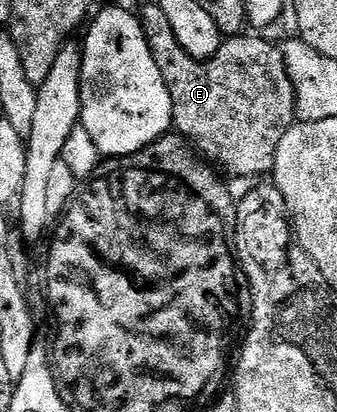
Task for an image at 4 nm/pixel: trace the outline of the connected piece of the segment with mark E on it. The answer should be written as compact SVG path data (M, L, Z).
M252 33L225 38L213 59L195 59L181 47L172 45L169 46L168 59L160 57L156 60L172 98L172 121L175 130L183 135L205 160L211 161L217 168L225 167L229 171L227 174L232 177L267 176L276 160L282 137L286 137L286 133L297 122L294 85L290 81L290 73L286 71L286 61L282 61L279 46L275 42L267 43L264 39L255 39L248 34Z

